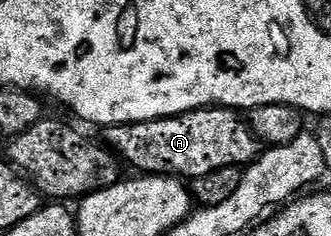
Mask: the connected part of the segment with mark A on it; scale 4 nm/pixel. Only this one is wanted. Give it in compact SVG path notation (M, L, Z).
M212 106L206 110L190 110L177 118L158 118L152 122L130 122L120 126L109 126L102 131L106 149L114 152L124 163L136 166L136 171L147 176L178 176L183 180L200 180L219 169L237 166L246 168L257 157L257 139L244 115L226 106Z

